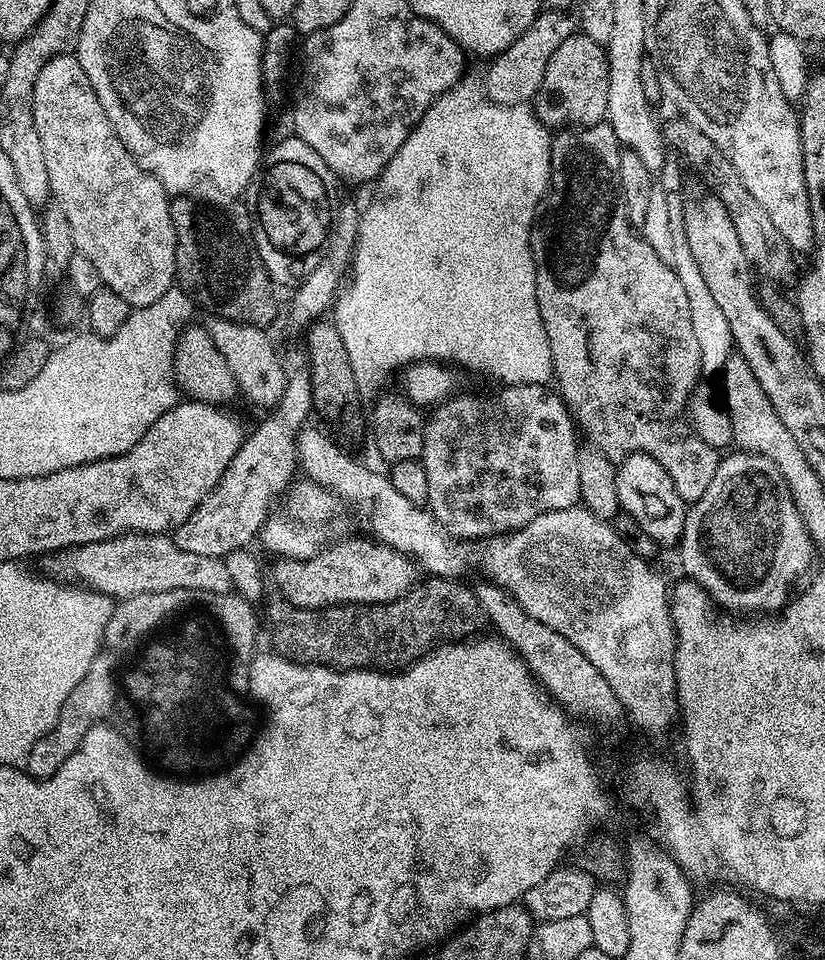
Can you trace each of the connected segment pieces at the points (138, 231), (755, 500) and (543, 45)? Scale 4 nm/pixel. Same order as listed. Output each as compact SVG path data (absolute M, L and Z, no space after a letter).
M75 55L56 56L42 68L34 86L32 109L34 130L38 130L42 154L46 157L51 199L70 222L76 250L90 258L98 269L101 285L118 294L118 298L126 298L133 309L158 302L176 280L176 231L170 214L170 197L156 177L142 171L130 150L126 150Z
M736 450L733 453L733 456L725 455L721 459L718 470L714 474L706 494L702 494L702 498L698 498L687 509L684 518L684 532L680 535L680 543L678 545L678 551L681 552L678 564L693 579L696 588L704 588L706 594L716 596L716 600L724 600L724 604L736 604L736 608L776 608L776 604L780 604L780 600L784 600L784 591L793 590L796 575L803 570L808 560L809 537L806 535L805 525L802 523L799 515L793 511L794 505L791 499L785 495L777 477L773 475L772 463L766 457L754 456L751 452Z
M552 10L537 15L534 23L507 50L489 63L492 65L488 68L488 77L485 78L484 84L488 87L487 99L491 103L520 106L535 97L538 86L542 82L542 76L545 74L545 66L550 54L572 32L569 22L556 20L556 16L557 13Z

